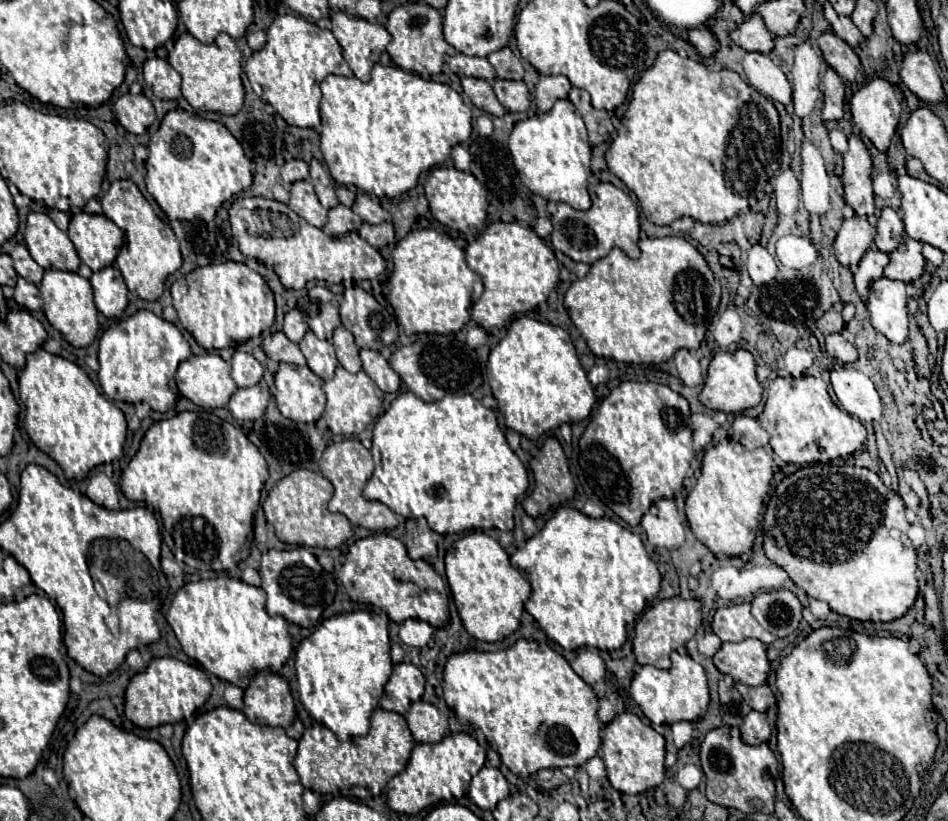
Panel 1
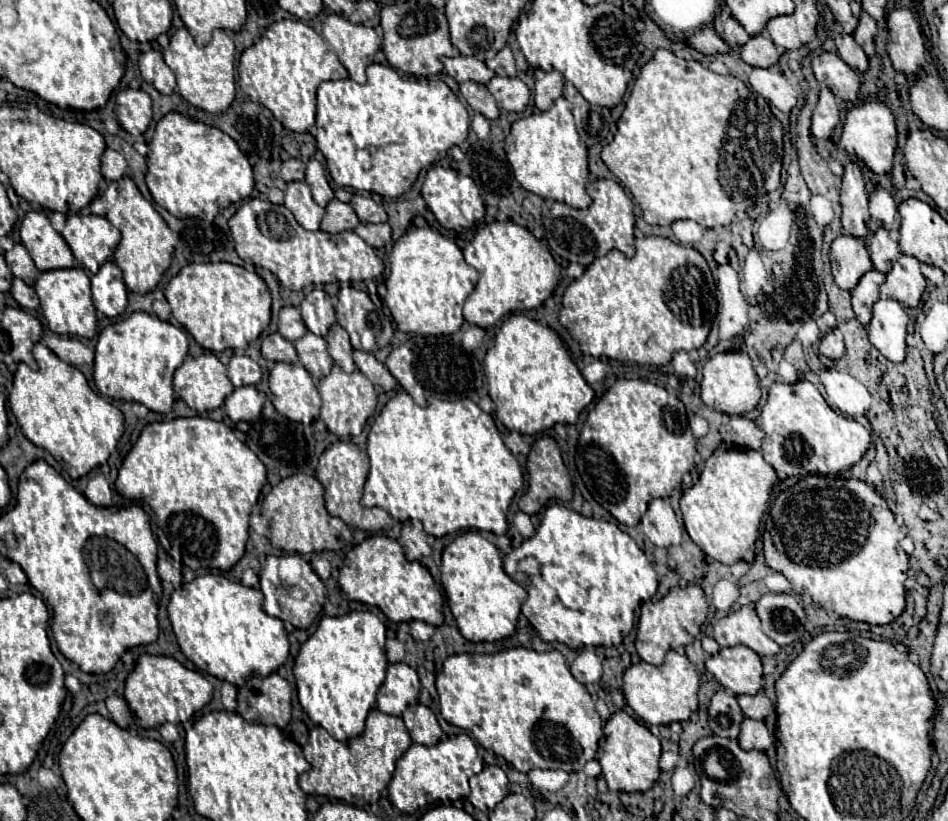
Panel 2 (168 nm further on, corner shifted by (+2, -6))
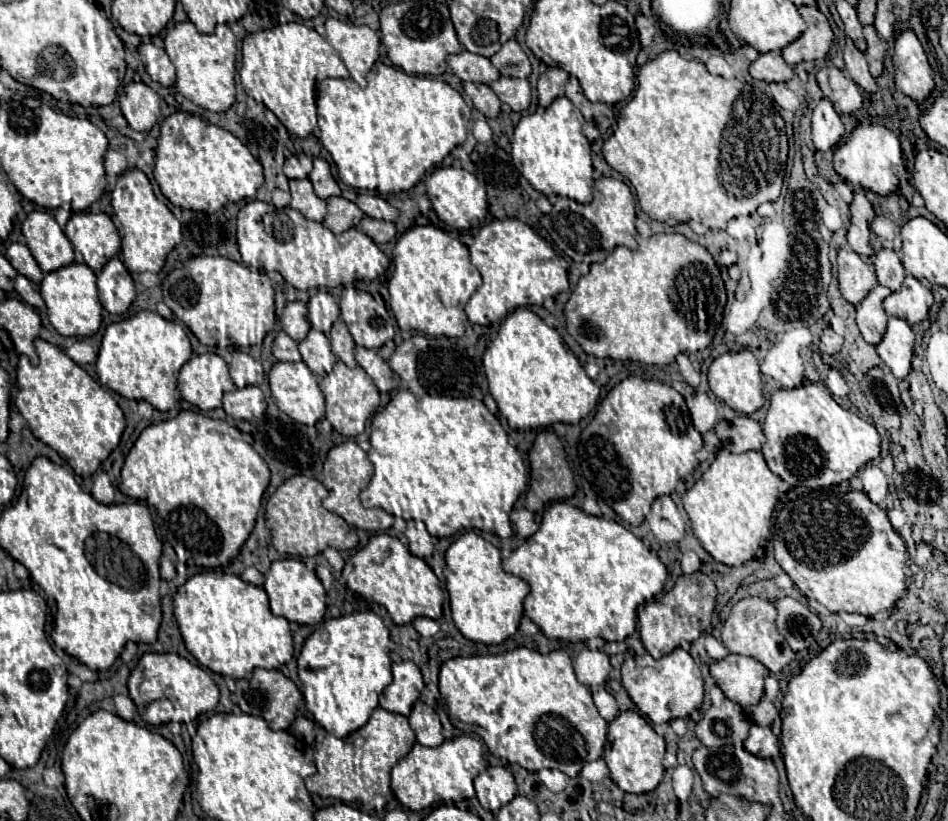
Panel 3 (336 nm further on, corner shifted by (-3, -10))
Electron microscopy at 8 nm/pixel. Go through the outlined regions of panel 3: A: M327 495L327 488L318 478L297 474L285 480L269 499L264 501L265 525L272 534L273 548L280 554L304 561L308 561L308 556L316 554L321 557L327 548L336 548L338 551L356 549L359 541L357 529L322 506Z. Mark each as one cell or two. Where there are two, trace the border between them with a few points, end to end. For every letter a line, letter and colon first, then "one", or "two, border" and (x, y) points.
A: one

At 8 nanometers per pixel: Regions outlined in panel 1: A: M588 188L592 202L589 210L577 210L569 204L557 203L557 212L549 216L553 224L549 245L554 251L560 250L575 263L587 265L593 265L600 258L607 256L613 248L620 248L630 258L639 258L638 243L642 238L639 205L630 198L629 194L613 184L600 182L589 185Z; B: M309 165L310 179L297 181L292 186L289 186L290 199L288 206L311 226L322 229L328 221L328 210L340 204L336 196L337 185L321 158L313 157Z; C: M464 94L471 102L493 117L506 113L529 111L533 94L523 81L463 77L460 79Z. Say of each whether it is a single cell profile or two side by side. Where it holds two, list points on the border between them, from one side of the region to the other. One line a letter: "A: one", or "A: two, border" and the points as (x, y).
A: one
B: two, border (309, 179), (318, 197), (318, 201), (327, 210)
C: two, border (491, 81), (496, 99), (506, 112)

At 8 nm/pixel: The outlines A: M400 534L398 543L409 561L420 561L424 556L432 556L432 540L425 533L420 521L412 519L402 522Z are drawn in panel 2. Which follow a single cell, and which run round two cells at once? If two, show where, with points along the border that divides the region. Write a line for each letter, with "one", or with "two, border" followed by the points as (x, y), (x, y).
A: one

